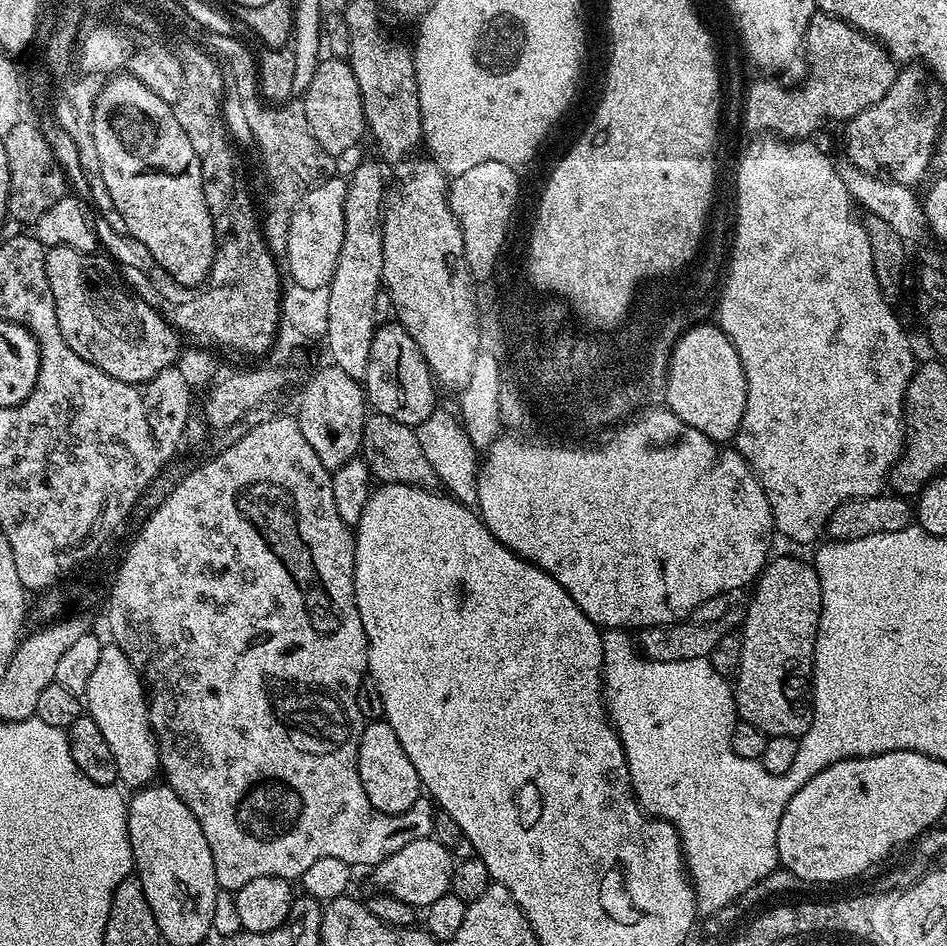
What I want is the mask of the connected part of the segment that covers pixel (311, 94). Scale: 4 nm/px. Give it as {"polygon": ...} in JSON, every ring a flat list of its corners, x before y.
{"polygon":[[324,58,319,61,313,77,302,95,306,122,310,126,310,134,322,146,328,157,341,150,357,147,360,139,365,139,366,125,362,110,362,94,358,86,358,78,354,78,354,70,344,58]]}

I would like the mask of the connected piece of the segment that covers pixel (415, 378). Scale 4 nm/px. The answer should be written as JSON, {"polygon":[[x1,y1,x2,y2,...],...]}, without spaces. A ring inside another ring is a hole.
{"polygon":[[398,322,383,324,373,334,362,387,371,411,396,423,417,426,438,408,433,374,414,338]]}

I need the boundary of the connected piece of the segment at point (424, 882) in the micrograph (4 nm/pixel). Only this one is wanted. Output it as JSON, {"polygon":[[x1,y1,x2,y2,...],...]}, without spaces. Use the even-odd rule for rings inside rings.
{"polygon":[[436,838,410,842,410,846,402,846,398,854,386,858,381,864,375,865,371,869,372,880,377,884,379,891,386,896,402,898,402,902,411,904,417,910,427,910,431,904,438,902,438,898,446,895,452,887,452,866,454,856,448,853,448,848,444,844,439,844]]}

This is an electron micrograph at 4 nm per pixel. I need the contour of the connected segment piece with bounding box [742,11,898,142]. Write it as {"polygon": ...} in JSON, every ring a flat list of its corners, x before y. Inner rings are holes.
{"polygon":[[817,11,812,21,808,23,808,33,804,35,806,49,806,68,808,64,808,77,804,80,804,88,783,88,775,84,775,79,760,78,757,84,748,84,746,95,742,100,742,124,752,134,771,134,785,142,804,142,823,126,824,120,842,120,849,122,867,107,874,106,885,97,898,71,897,61,889,56,884,45,876,43,870,36,852,28,845,20,836,16,828,16]]}

